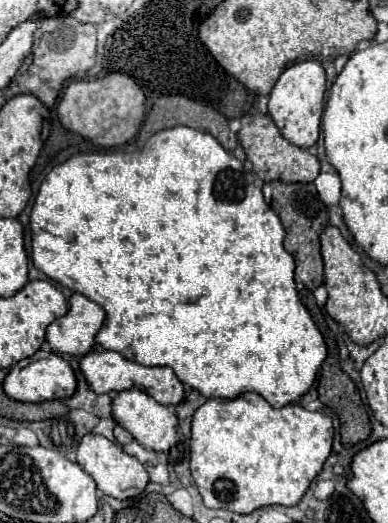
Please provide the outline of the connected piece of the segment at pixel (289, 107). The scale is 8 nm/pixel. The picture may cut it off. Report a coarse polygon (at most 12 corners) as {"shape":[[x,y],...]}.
{"shape":[[292,64],[270,92],[268,114],[286,140],[320,136],[326,70]]}

